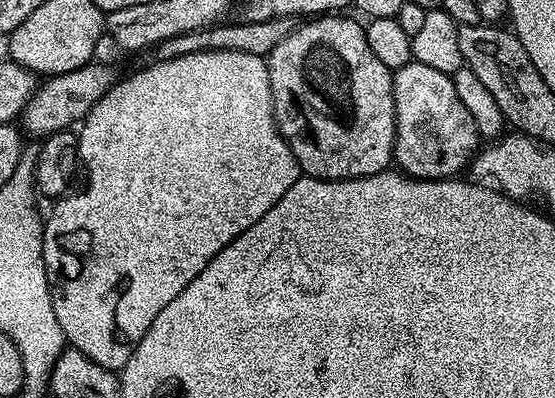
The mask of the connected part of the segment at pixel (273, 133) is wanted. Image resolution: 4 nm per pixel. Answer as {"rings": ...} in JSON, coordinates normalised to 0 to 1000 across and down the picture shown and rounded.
{"rings":[[[355,128],[355,138],[326,138],[326,148],[297,148],[295,153],[274,151],[272,163],[265,163],[259,173],[250,173],[245,183],[232,193],[209,201],[207,211],[184,249],[173,259],[168,271],[150,296],[139,324],[142,349],[142,405],[157,422],[157,475],[150,475],[144,485],[130,482],[126,490],[115,490],[97,508],[99,515],[92,525],[92,538],[83,538],[81,563],[77,568],[77,648],[81,651],[81,681],[85,683],[85,709],[92,724],[92,759],[95,761],[95,791],[103,791],[103,812],[110,812],[110,832],[114,834],[115,859],[126,874],[146,882],[146,892],[153,892],[160,902],[168,902],[168,912],[175,912],[182,922],[202,932],[220,930],[225,912],[232,912],[232,892],[240,892],[240,882],[247,872],[247,862],[254,862],[254,852],[261,842],[261,832],[268,832],[268,812],[276,812],[276,802],[283,802],[283,791],[290,781],[290,771],[297,771],[303,761],[312,761],[312,751],[319,751],[319,741],[326,741],[326,731],[333,731],[333,721],[341,721],[341,711],[348,711],[348,701],[355,691],[362,691],[362,681],[369,681],[369,671],[405,623],[420,601],[427,601],[427,590],[440,585],[449,570],[456,570],[456,560],[463,560],[463,550],[470,550],[470,540],[477,540],[477,530],[485,530],[485,520],[492,520],[492,510],[499,510],[499,500],[506,500],[506,490],[514,490],[514,480],[521,480],[521,470],[528,470],[528,460],[539,442],[542,427],[539,405],[528,389],[524,377],[526,357],[503,337],[505,317],[499,312],[495,289],[495,264],[492,239],[488,236],[488,211],[485,209],[485,178],[481,176],[481,156],[476,146],[463,138],[441,138],[441,128]]]}

